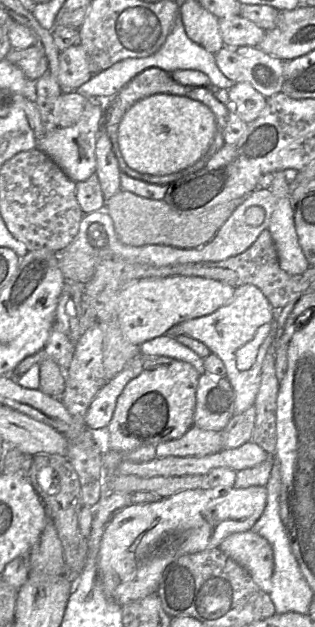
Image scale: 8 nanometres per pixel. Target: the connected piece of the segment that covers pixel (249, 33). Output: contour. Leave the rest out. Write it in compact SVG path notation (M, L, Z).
M240 16L219 19L219 28L225 46L257 47L266 31L254 22Z

